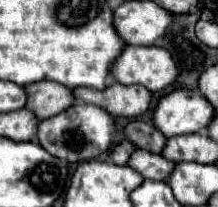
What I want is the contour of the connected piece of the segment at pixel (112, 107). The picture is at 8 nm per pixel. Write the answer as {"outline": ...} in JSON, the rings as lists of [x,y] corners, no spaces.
{"outline":[[[113,82],[103,92],[93,88],[79,88],[73,92],[77,102],[97,104],[103,106],[113,116],[127,116],[135,118],[149,110],[151,106],[151,92],[143,86],[123,86]]]}

